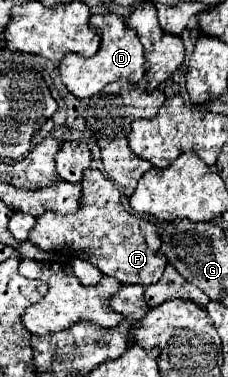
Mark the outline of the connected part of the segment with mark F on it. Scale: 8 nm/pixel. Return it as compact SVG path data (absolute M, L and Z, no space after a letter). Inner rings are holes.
M85 171L81 185L81 209L73 215L43 213L41 217L37 217L37 223L29 233L29 241L41 251L57 253L67 259L79 259L81 255L103 275L111 275L121 283L157 283L167 265L167 259L161 253L161 237L157 233L157 227L147 219L143 221L141 217L127 213L119 201L121 193L101 171Z

